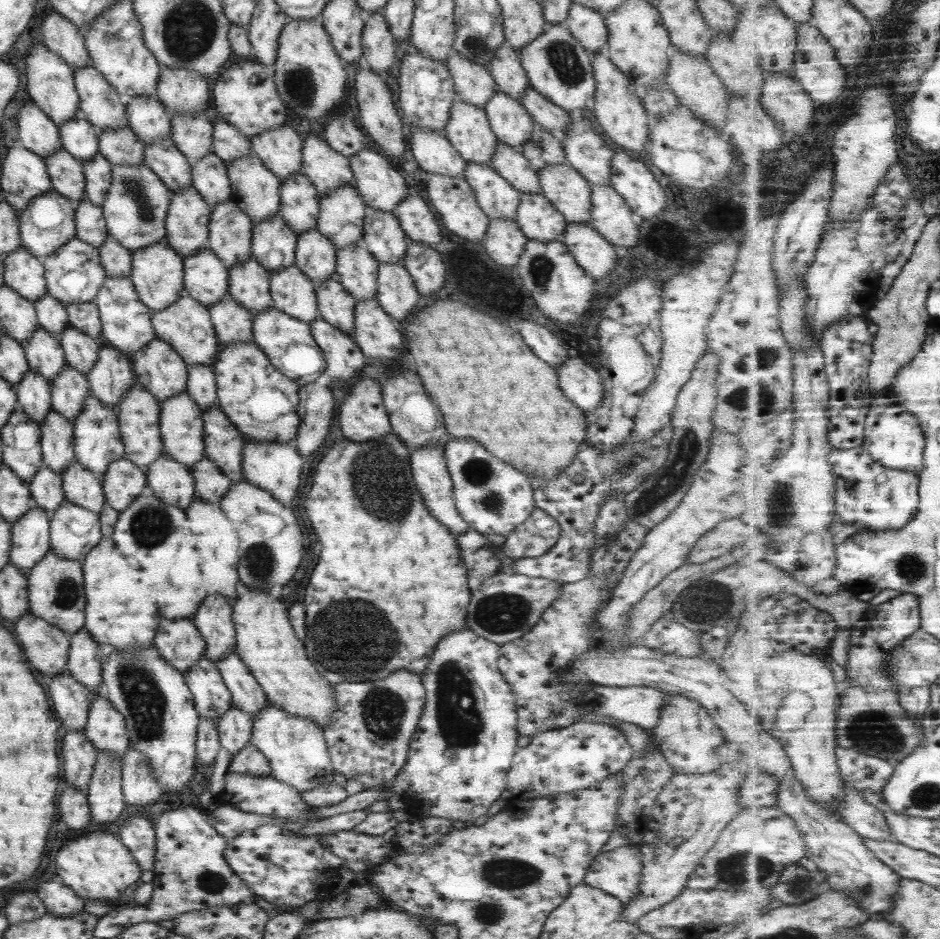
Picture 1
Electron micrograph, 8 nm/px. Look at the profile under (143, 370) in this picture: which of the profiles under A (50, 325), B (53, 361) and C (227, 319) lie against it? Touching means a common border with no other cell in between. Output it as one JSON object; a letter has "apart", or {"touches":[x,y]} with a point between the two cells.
{"A":"apart","B":"apart","C":"apart"}

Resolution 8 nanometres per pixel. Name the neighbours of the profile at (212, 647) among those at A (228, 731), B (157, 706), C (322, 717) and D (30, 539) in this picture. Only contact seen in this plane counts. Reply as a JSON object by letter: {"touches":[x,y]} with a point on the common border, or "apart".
{"A":"apart","B":"apart","C":{"touches":[232,624]},"D":"apart"}

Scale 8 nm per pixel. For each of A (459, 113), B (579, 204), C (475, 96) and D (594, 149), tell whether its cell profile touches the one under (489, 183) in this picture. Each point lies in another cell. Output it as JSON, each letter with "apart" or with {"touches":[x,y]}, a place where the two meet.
{"A":{"touches":[477,163]},"B":"apart","C":"apart","D":"apart"}

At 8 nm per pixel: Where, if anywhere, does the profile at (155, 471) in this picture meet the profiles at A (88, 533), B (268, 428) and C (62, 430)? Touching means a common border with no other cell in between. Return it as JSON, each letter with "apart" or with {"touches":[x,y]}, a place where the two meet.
{"A":"apart","B":"apart","C":"apart"}

